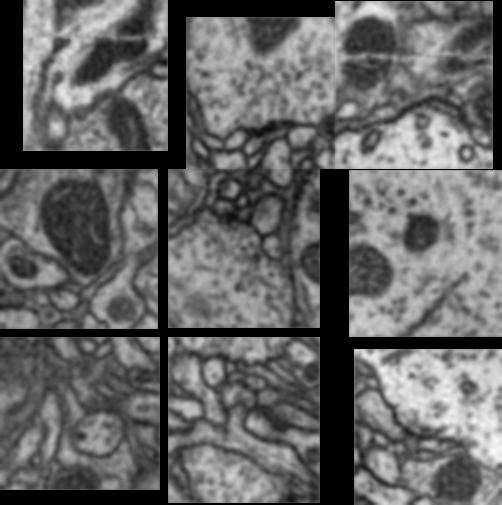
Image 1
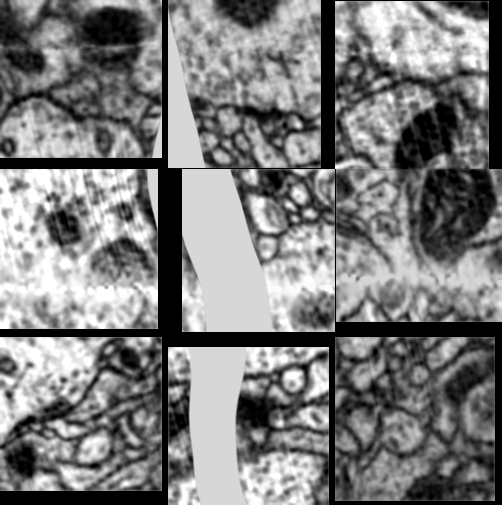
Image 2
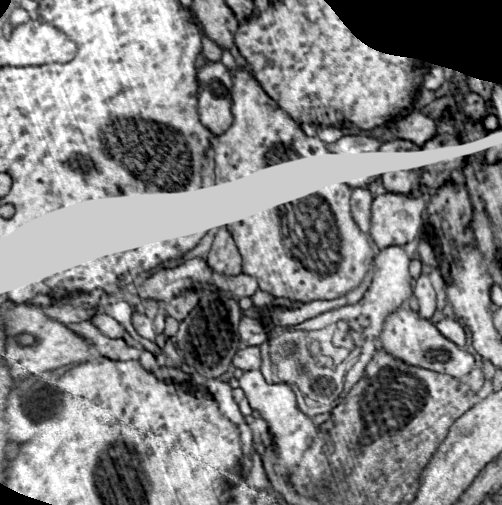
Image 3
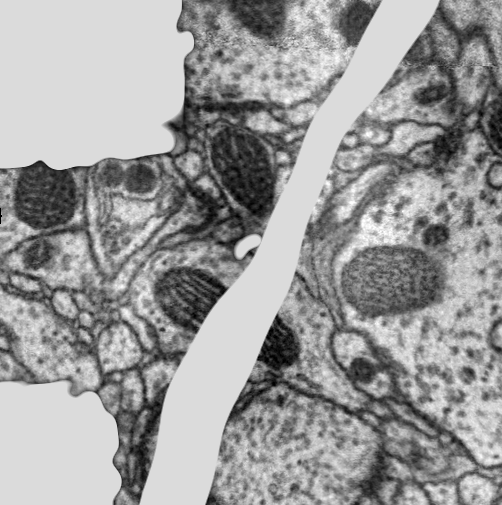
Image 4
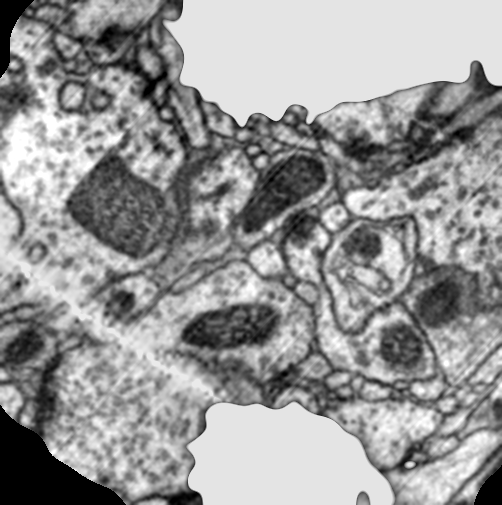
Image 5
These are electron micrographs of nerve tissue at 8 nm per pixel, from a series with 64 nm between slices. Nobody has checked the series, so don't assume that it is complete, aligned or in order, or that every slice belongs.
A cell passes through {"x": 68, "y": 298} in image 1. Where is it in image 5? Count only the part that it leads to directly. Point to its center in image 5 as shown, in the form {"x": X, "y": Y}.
{"x": 430, "y": 390}

